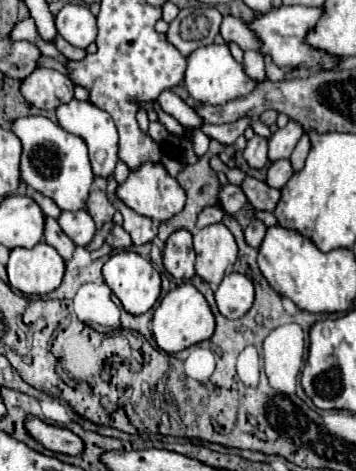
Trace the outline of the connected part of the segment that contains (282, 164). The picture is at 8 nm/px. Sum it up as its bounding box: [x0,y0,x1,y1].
[266,160,294,188]

